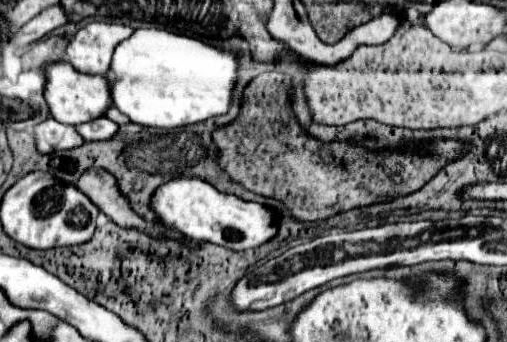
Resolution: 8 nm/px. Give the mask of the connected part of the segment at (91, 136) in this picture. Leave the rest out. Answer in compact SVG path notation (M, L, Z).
M102 116L102 118L98 118L98 120L92 120L90 124L78 126L78 132L80 132L80 136L82 136L84 140L88 140L88 142L92 142L92 140L94 140L94 142L98 142L98 140L110 140L110 138L116 136L118 124L112 122L112 120L106 118L106 116Z

